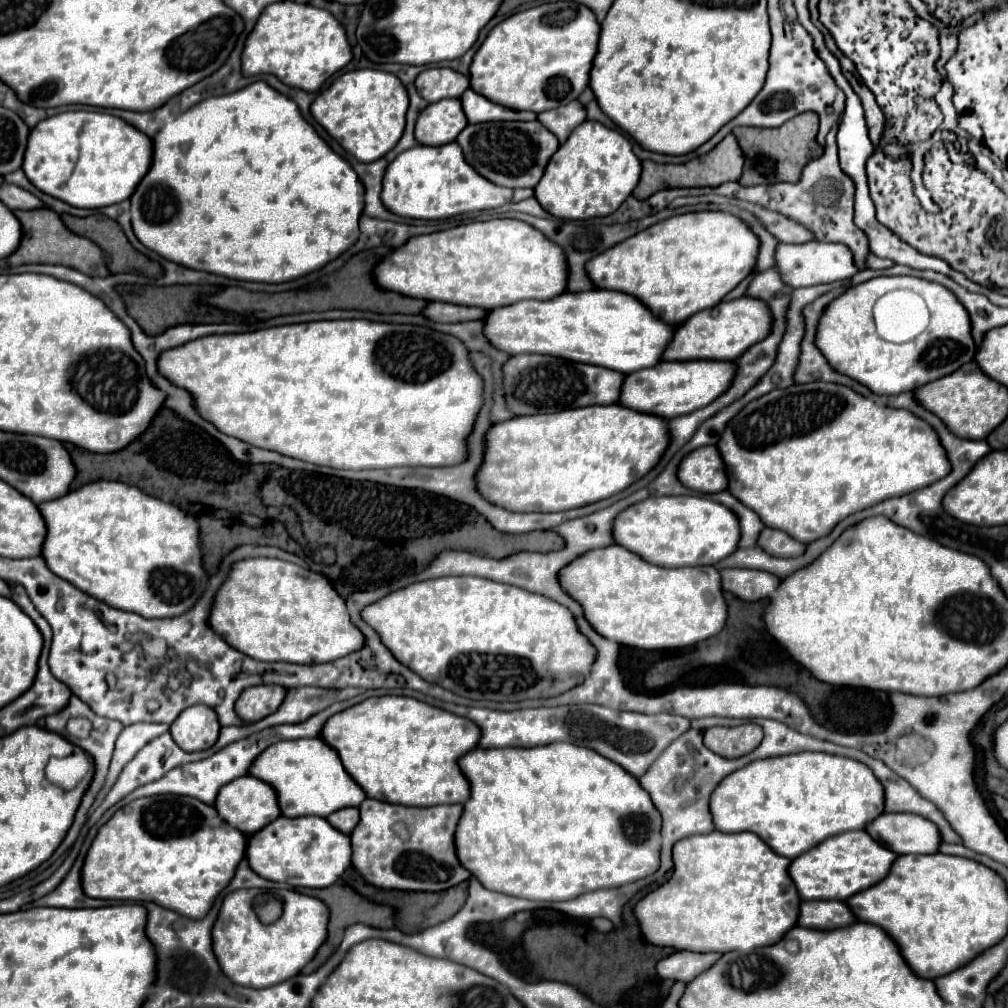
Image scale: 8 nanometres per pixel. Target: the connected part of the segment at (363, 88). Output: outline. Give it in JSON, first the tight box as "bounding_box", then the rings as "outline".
{"bounding_box":[310,69,408,163],"outline":[[[358,69],[340,75],[310,105],[312,117],[358,161],[370,163],[384,157],[402,137],[408,111],[408,93],[400,79],[386,71]]]}

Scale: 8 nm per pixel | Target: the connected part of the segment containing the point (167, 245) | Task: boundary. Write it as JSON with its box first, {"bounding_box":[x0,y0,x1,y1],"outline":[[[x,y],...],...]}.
{"bounding_box":[130,81,364,283],"outline":[[[256,81],[236,93],[210,97],[208,101],[202,101],[200,105],[194,105],[174,121],[166,123],[160,133],[152,139],[152,165],[144,179],[138,183],[136,191],[130,197],[132,209],[132,229],[140,243],[148,247],[150,251],[162,255],[168,261],[174,261],[182,267],[206,271],[214,275],[222,275],[228,279],[238,281],[258,281],[258,283],[284,283],[298,279],[302,275],[308,275],[320,267],[324,267],[328,261],[336,259],[340,253],[344,253],[350,245],[356,243],[360,231],[358,231],[358,219],[364,209],[364,185],[360,183],[358,175],[350,167],[348,161],[344,161],[338,153],[330,149],[330,145],[316,133],[316,129],[300,115],[298,105],[272,89],[264,81]]]}

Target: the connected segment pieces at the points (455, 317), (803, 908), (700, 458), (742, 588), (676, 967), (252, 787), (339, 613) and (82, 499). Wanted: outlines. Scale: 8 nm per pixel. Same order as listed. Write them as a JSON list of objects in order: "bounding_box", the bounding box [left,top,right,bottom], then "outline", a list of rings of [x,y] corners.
[{"bounding_box":[422,303,488,323],"outline":[[[428,303],[422,309],[422,315],[436,323],[458,323],[458,321],[472,321],[482,319],[488,311],[480,307],[462,307],[452,303]]]},{"bounding_box":[800,901,854,929],"outline":[[[802,901],[800,903],[800,927],[812,929],[838,929],[854,923],[852,911],[842,901]]]},{"bounding_box":[678,445,728,493],"outline":[[[714,445],[690,451],[678,465],[678,481],[700,493],[720,493],[728,489],[728,477],[722,457]]]},{"bounding_box":[720,569,780,601],"outline":[[[720,569],[720,579],[724,591],[730,591],[744,601],[764,599],[780,583],[776,575],[756,569]]]},{"bounding_box":[656,951,720,983],"outline":[[[678,951],[672,953],[656,963],[656,973],[662,979],[682,981],[688,983],[702,971],[706,971],[714,961],[720,957],[720,953],[692,953],[692,951]]]},{"bounding_box":[214,775,280,835],"outline":[[[250,775],[238,777],[236,781],[230,781],[228,785],[224,785],[224,789],[220,789],[220,793],[216,797],[214,807],[224,821],[232,823],[232,827],[240,829],[244,835],[252,835],[252,833],[264,829],[264,825],[272,823],[276,817],[280,817],[280,807],[278,807],[274,789],[268,783],[264,783],[256,777],[250,777]]]},{"bounding_box":[208,557,364,663],"outline":[[[268,557],[232,563],[228,577],[216,591],[208,623],[236,651],[256,661],[328,663],[364,645],[364,635],[352,625],[344,599],[324,575]]]},{"bounding_box":[38,479,208,619],"outline":[[[100,479],[68,491],[64,497],[40,503],[38,509],[48,525],[48,539],[44,539],[42,551],[46,565],[58,577],[64,577],[68,583],[110,607],[132,611],[148,619],[178,617],[204,593],[208,575],[202,569],[198,521],[178,507],[140,493],[140,489],[126,483]]]}]

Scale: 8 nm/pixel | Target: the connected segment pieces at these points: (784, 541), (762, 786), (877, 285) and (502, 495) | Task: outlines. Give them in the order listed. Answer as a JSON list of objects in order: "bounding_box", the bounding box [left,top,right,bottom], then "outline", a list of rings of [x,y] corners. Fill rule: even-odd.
[{"bounding_box":[758,527,804,557],"outline":[[[764,527],[758,535],[758,547],[774,557],[796,557],[804,553],[804,543],[788,537],[788,533]]]},{"bounding_box":[710,751,884,859],"outline":[[[814,751],[752,761],[746,767],[730,773],[724,781],[720,781],[720,785],[712,791],[710,797],[710,813],[716,829],[724,833],[752,831],[760,835],[760,839],[768,843],[772,851],[788,859],[802,855],[804,851],[816,847],[820,841],[832,835],[864,829],[882,811],[884,811],[884,789],[866,765],[848,757],[814,753]]]},{"bounding_box":[814,275,976,395],"outline":[[[900,275],[876,277],[854,285],[842,295],[838,295],[828,307],[824,307],[814,343],[816,347],[820,347],[820,353],[824,353],[832,369],[852,377],[876,395],[896,395],[904,391],[914,391],[916,387],[954,373],[964,363],[972,361],[976,353],[976,345],[970,335],[970,319],[958,299],[938,283]],[[892,289],[916,291],[920,297],[924,297],[932,315],[930,325],[924,333],[900,345],[880,339],[872,319],[872,303]]]},{"bounding_box":[476,405,668,511],"outline":[[[594,405],[594,407],[582,407],[582,409],[564,409],[558,413],[550,413],[550,415],[530,415],[530,417],[512,417],[508,421],[502,423],[494,423],[490,427],[490,431],[486,433],[486,445],[484,445],[484,461],[480,465],[480,471],[476,471],[476,491],[482,497],[488,497],[488,501],[492,501],[492,505],[504,505],[504,509],[508,511],[568,511],[568,509],[576,509],[600,499],[606,499],[610,495],[620,493],[622,489],[626,489],[628,485],[632,485],[634,481],[638,481],[642,475],[646,475],[662,457],[664,449],[668,447],[668,425],[662,417],[656,415],[646,415],[646,413],[638,413],[620,405]]]}]

